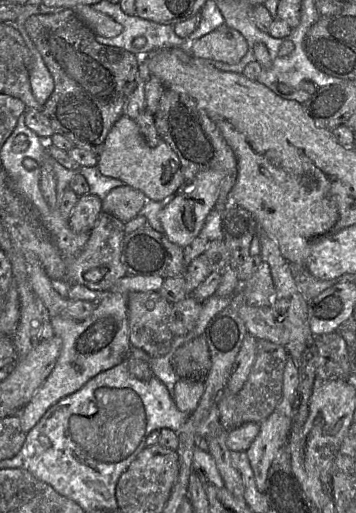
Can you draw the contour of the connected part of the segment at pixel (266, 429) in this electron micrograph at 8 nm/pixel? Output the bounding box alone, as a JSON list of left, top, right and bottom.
[246,398,293,493]

